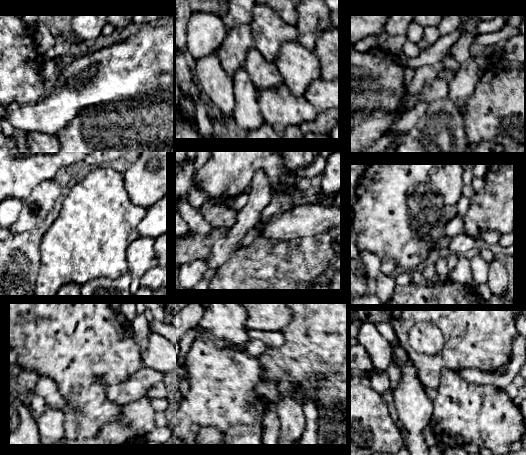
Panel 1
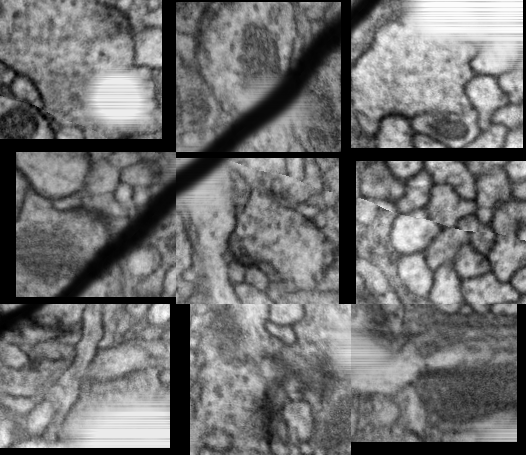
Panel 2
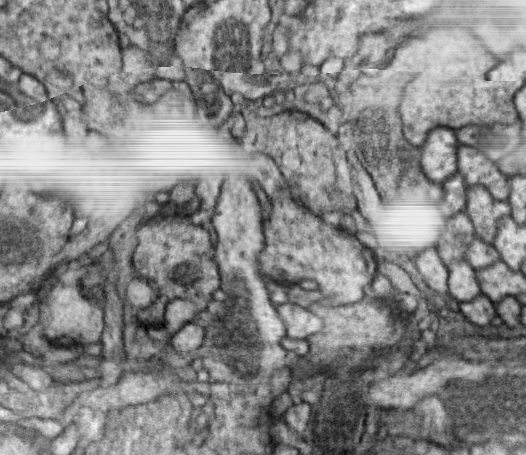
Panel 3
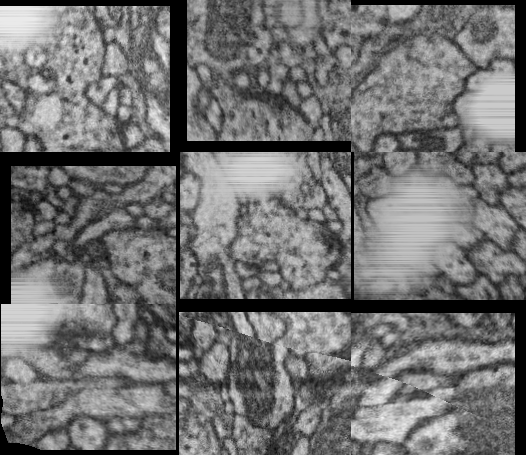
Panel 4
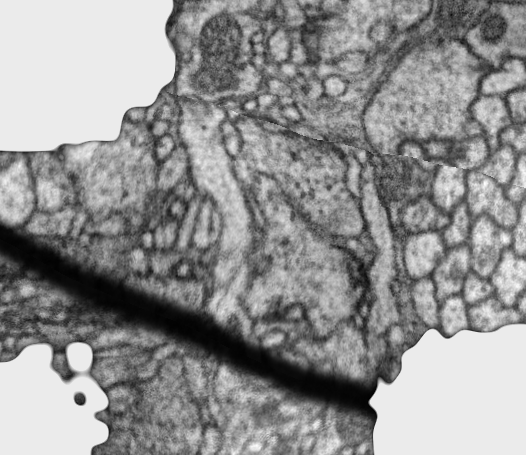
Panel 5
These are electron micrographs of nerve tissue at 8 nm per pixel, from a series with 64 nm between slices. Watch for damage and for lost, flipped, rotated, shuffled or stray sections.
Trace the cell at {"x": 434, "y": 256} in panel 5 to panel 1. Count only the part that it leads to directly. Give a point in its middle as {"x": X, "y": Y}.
{"x": 206, "y": 32}

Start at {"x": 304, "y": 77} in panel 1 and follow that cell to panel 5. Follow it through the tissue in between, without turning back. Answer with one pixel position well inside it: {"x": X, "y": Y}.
{"x": 511, "y": 277}

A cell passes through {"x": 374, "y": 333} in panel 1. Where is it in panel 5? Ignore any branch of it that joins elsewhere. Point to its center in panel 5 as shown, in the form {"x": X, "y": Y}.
{"x": 207, "y": 228}

